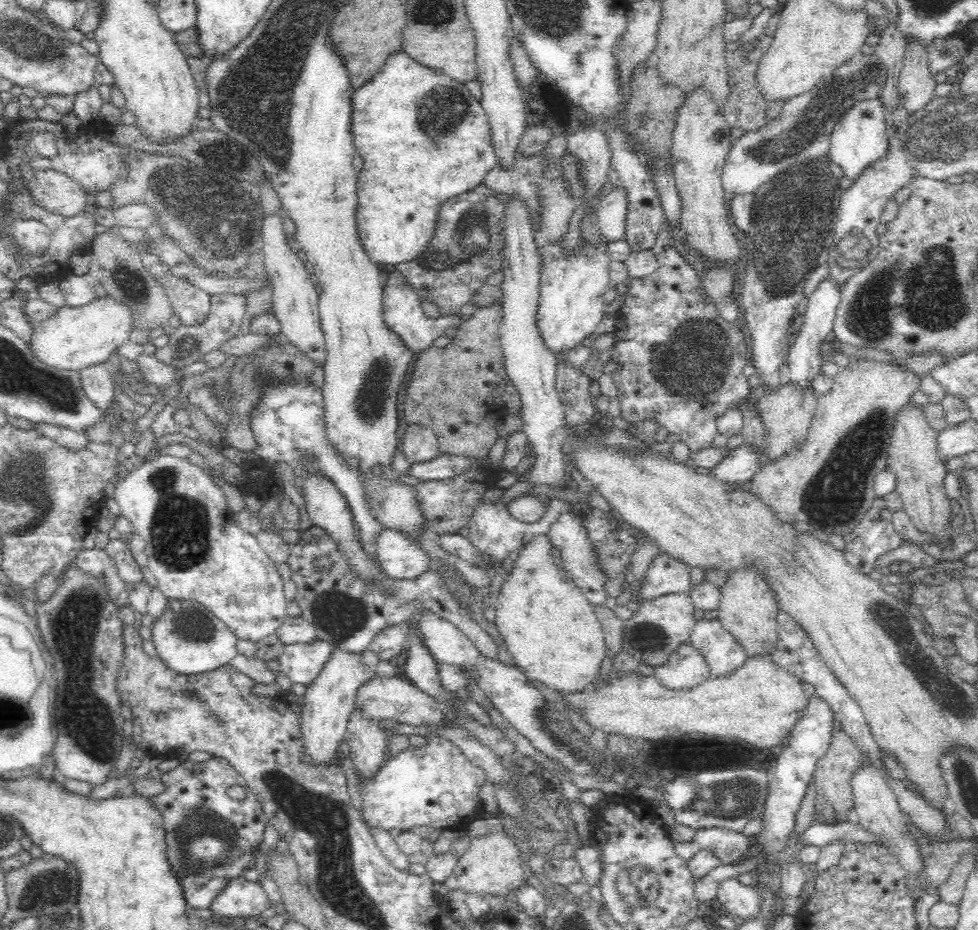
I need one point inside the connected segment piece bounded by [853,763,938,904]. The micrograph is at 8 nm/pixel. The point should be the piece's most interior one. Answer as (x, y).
(877, 812)

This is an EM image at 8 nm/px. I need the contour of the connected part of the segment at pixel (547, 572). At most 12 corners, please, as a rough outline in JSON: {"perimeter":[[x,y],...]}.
{"perimeter":[[532,537],[493,598],[530,682],[569,697],[606,647],[591,603]]}

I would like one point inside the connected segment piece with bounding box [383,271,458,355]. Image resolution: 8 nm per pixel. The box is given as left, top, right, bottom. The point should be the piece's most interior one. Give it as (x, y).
(402, 313)

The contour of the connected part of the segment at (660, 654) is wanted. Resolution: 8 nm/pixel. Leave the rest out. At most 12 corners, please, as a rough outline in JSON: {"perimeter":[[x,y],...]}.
{"perimeter":[[687,593],[644,602],[623,622],[622,650],[664,664],[697,624]]}

